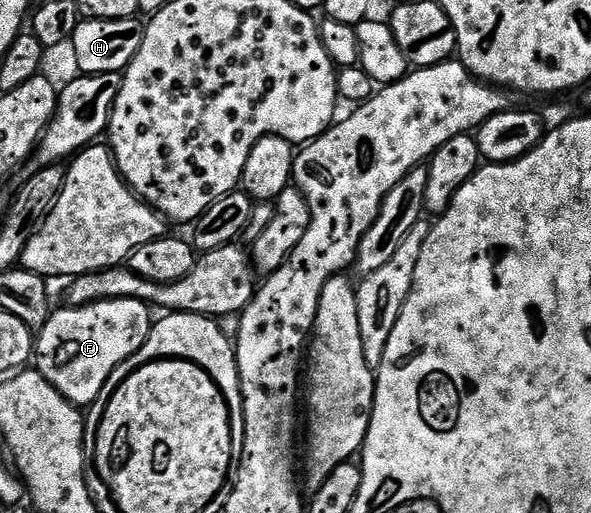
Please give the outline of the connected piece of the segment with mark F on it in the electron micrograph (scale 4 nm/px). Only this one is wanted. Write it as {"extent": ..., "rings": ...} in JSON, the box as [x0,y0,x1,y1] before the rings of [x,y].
{"extent":[33,297,152,405],"rings":[[[128,297],[94,301],[92,305],[63,307],[59,317],[51,315],[37,333],[33,345],[34,368],[74,405],[92,405],[101,387],[105,387],[105,379],[109,379],[109,375],[113,375],[113,371],[125,363],[129,355],[141,351],[151,333],[151,313],[152,306],[147,302]]]}

